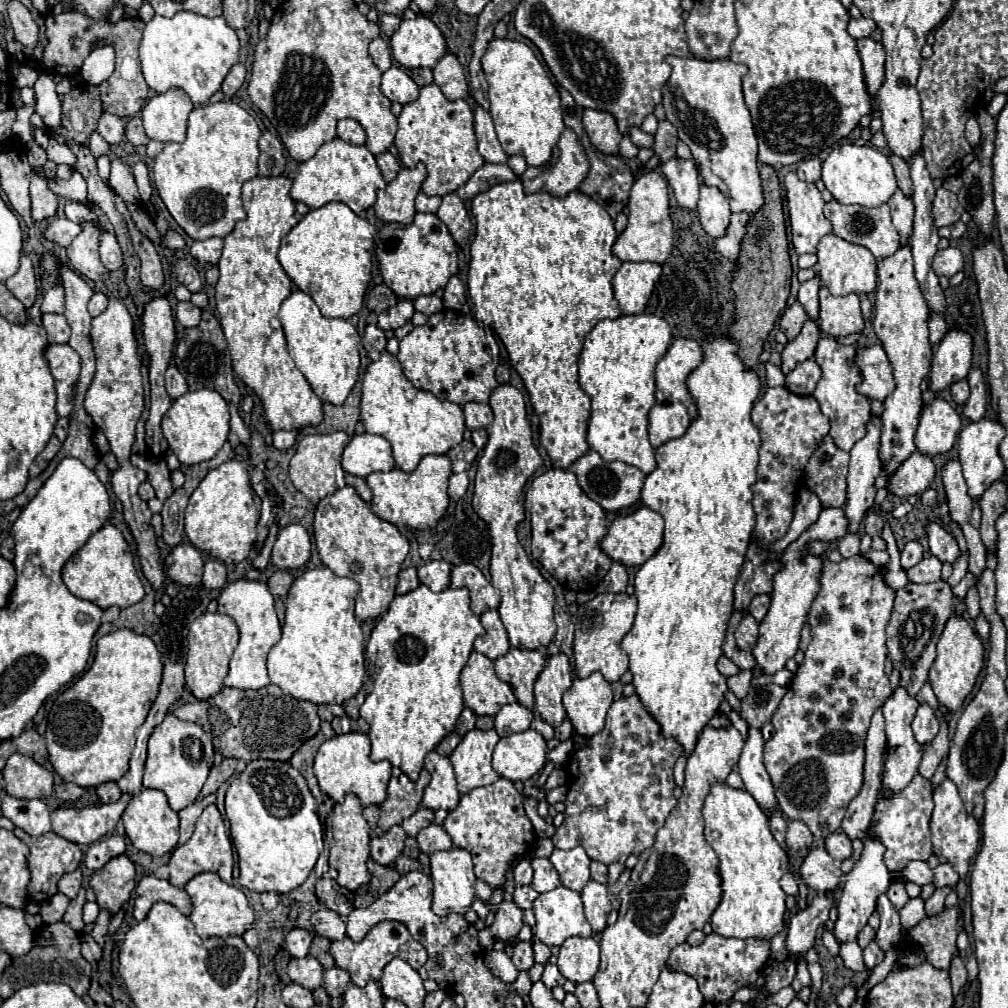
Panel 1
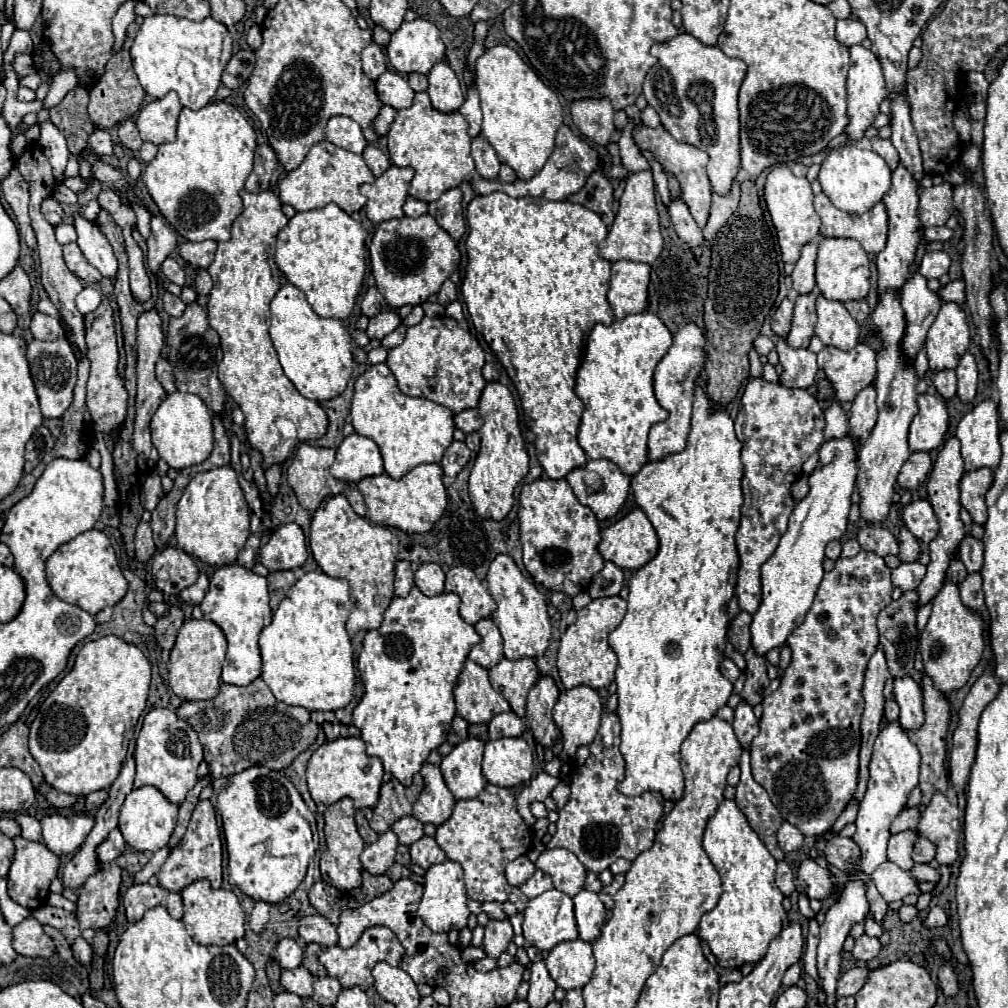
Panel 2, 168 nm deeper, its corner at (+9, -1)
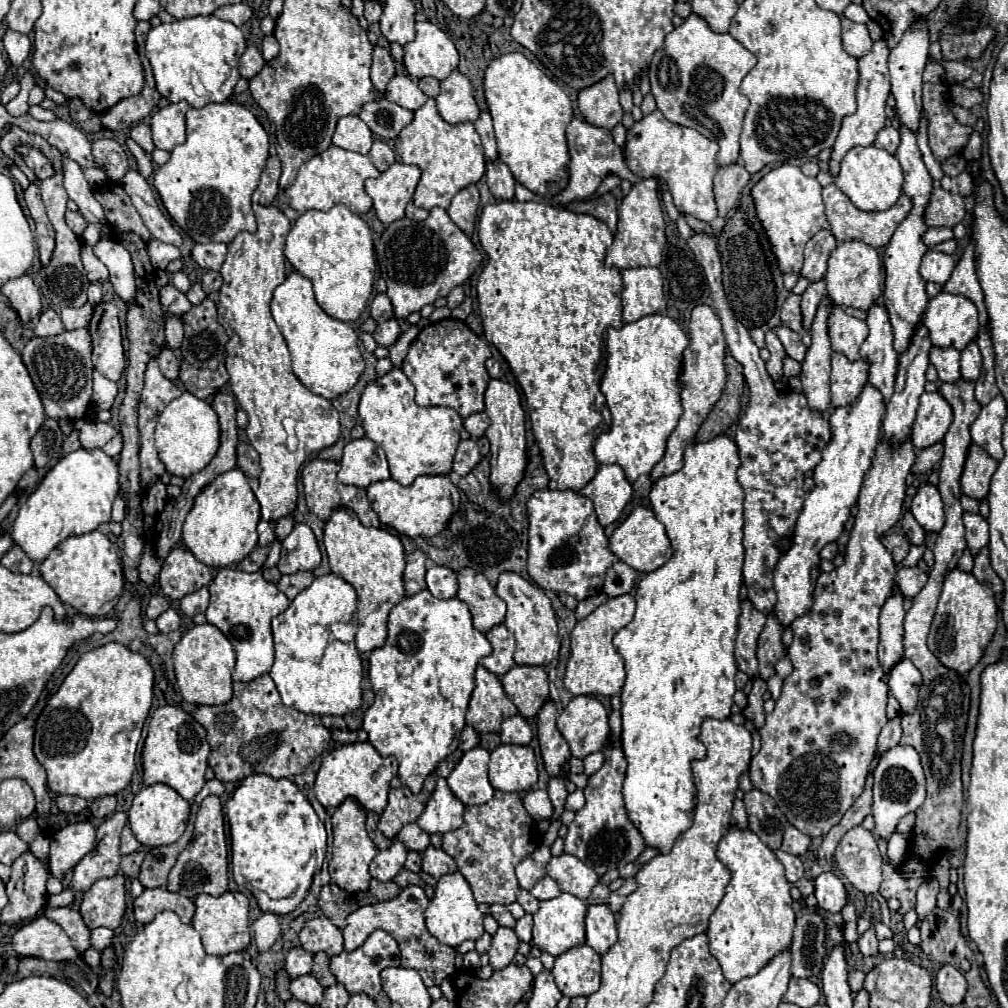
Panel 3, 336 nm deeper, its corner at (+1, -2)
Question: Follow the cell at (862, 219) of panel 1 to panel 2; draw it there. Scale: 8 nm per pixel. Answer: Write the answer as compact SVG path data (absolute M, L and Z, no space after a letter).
M819 193L815 195L815 211L821 217L821 237L851 237L873 255L887 243L887 209L883 203L867 213L851 215L837 209L825 193Z

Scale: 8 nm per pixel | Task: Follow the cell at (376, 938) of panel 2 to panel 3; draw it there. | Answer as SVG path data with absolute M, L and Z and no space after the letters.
M375 930L361 948L353 950L353 952L347 952L343 950L341 954L337 956L331 956L329 958L329 968L331 972L335 974L337 982L341 982L349 994L359 994L359 992L365 992L369 998L377 1000L379 996L379 972L387 966L399 966L399 946L395 942L395 938L383 930Z

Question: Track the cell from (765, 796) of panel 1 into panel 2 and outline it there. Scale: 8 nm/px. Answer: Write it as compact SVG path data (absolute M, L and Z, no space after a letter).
M743 699L735 707L735 719L733 719L731 725L733 725L735 735L737 735L739 743L743 745L743 749L747 749L751 745L751 739L759 733L759 721L753 713L753 707Z

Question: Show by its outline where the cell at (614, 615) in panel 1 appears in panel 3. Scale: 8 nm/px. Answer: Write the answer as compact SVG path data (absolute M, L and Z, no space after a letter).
M629 594L611 598L595 608L587 618L579 620L571 632L571 658L565 672L565 688L573 694L591 696L617 696L625 682L625 666L621 654L613 648L613 636L633 620L635 600Z

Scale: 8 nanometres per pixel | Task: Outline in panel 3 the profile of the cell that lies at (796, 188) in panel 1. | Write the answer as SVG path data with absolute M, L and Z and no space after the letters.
M783 164L765 174L755 188L751 190L757 216L773 244L773 252L779 260L783 272L801 272L803 266L803 248L819 232L829 228L825 218L825 206L821 200L821 184L817 178L809 178L801 168Z

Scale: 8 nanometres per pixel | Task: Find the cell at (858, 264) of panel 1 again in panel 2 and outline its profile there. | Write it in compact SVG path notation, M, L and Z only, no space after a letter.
M821 239L817 253L817 289L829 301L865 299L869 293L869 257L855 239Z

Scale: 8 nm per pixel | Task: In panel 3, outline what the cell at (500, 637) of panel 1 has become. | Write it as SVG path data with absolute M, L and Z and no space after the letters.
M497 624L487 632L487 640L493 646L493 652L481 660L481 664L491 670L497 676L503 676L507 670L515 666L513 652L515 652L515 638L513 634L503 626Z

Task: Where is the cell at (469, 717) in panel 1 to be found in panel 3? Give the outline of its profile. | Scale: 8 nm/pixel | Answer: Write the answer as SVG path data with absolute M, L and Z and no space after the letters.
M465 726L465 730L461 732L461 740L459 740L459 748L463 750L463 752L467 752L467 750L471 750L471 748L475 748L479 744L479 734L471 728L471 726Z

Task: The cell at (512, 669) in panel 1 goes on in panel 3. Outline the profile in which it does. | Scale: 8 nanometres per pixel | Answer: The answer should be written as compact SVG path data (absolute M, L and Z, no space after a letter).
M513 666L501 676L501 684L523 718L533 718L549 698L549 680L541 666Z

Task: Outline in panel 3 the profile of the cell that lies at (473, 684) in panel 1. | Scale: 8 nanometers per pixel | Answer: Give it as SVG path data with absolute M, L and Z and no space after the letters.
M477 666L475 690L467 710L467 724L473 726L479 734L499 732L501 722L515 714L517 706L503 692L499 678L487 668Z

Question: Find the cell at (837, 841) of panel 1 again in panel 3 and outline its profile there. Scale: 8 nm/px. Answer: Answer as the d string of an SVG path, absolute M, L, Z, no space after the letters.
M861 826L851 828L835 850L835 862L839 872L861 892L877 894L881 886L881 866L877 842L871 830Z

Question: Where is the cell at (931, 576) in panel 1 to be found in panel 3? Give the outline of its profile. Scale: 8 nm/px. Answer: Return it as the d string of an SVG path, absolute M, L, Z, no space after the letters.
M917 566L915 568L899 568L899 572L895 576L895 582L897 582L903 596L913 598L927 584L927 572L923 572Z

